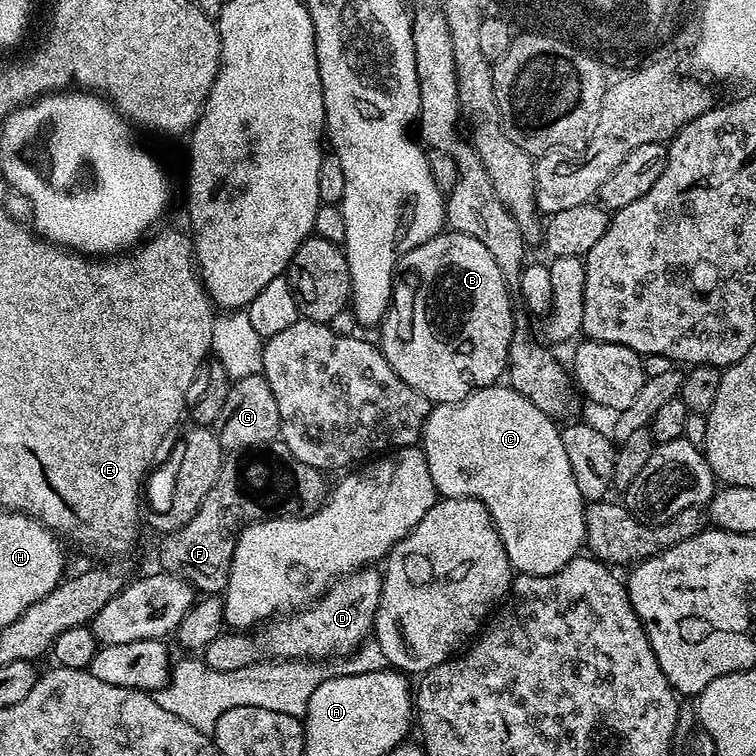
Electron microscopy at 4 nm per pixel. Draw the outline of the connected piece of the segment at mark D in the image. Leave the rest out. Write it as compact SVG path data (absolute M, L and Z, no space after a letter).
M372 566L350 572L335 581L309 607L273 618L259 625L251 634L222 634L214 638L214 642L202 649L202 659L214 670L238 670L261 660L320 662L325 658L340 658L351 654L369 639L373 631L383 581L383 575Z

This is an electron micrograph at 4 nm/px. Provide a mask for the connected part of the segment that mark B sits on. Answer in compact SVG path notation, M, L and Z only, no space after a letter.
M441 231L440 235L422 242L422 246L414 246L414 250L400 259L392 278L388 313L378 325L378 347L394 374L433 405L458 402L479 388L491 388L505 375L514 327L511 299L502 270L498 270L490 250L486 250L482 242L472 240L470 234Z

